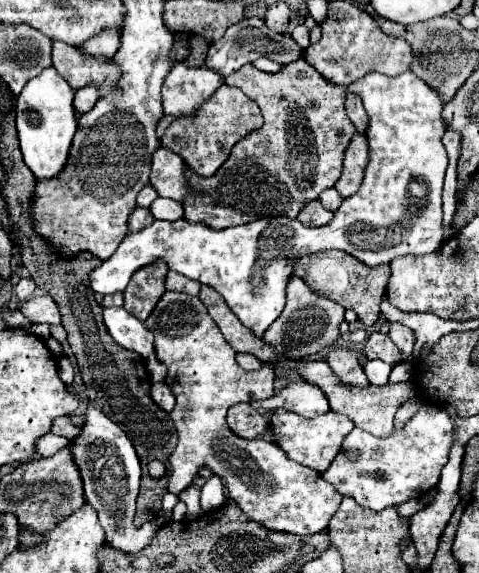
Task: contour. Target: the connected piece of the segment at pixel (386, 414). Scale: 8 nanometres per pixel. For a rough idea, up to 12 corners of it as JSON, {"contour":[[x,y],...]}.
{"contour":[[283,361],[321,387],[335,413],[375,435],[393,433],[411,383],[345,385],[325,361]]}

